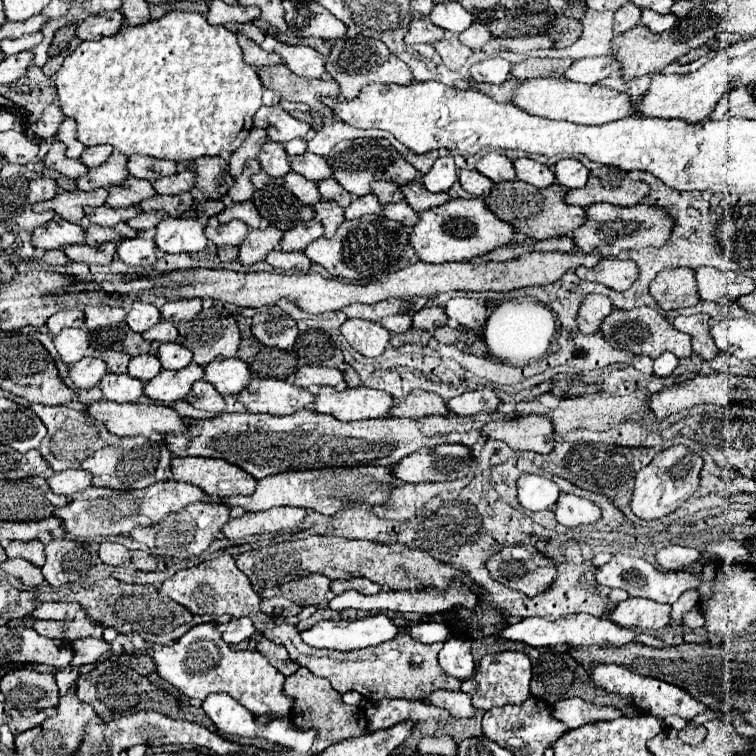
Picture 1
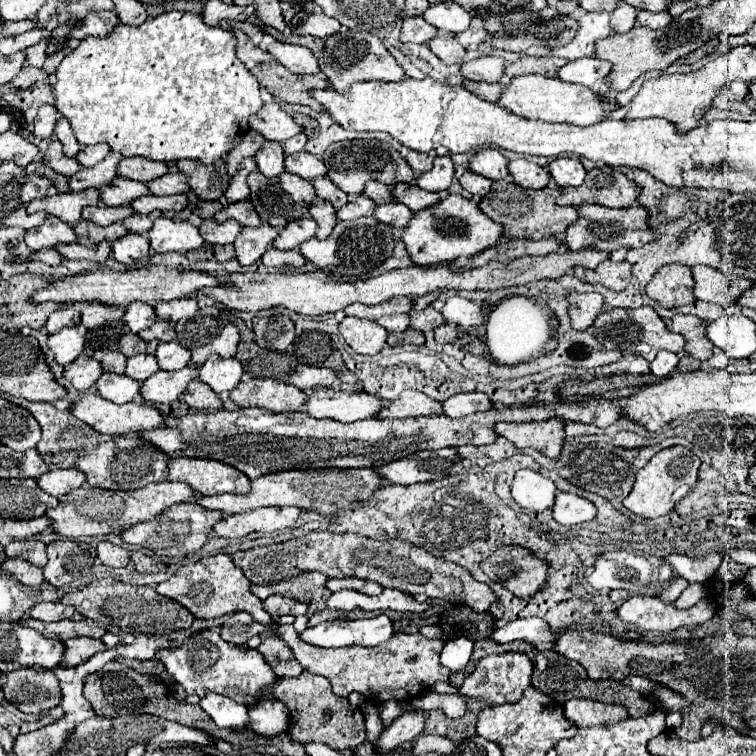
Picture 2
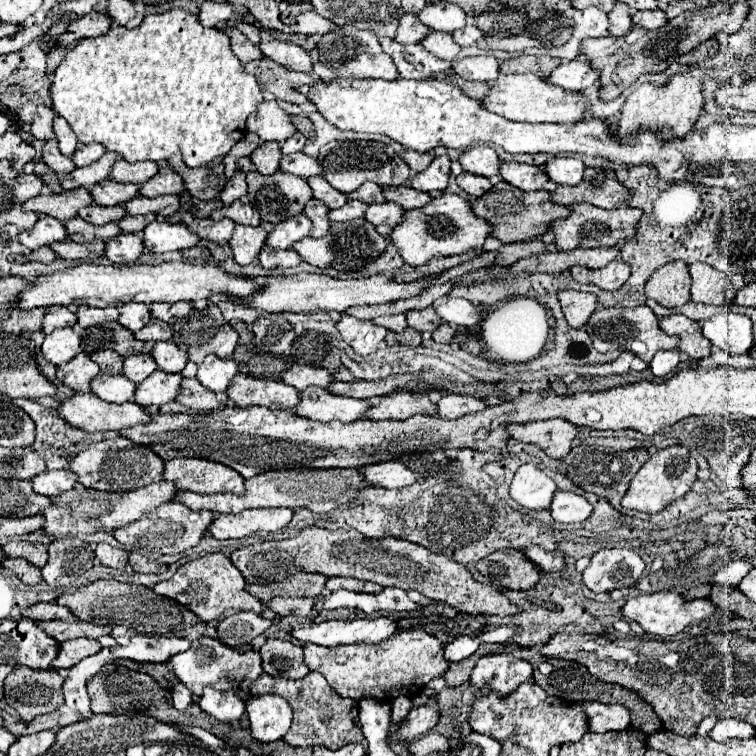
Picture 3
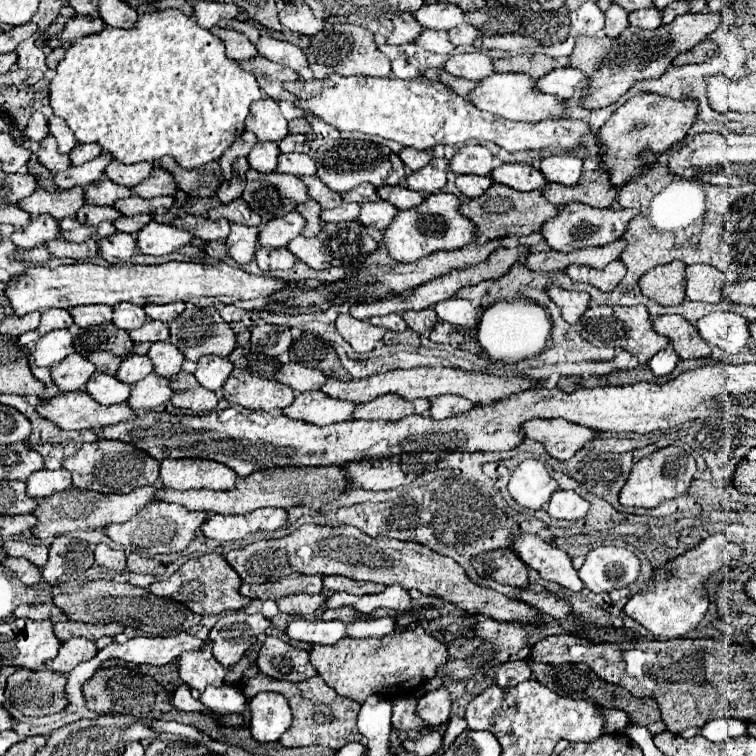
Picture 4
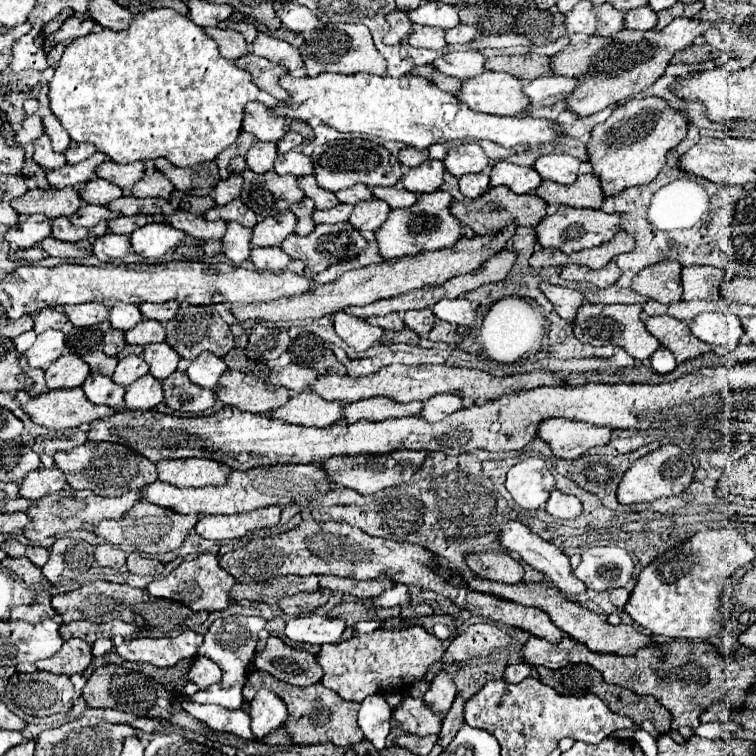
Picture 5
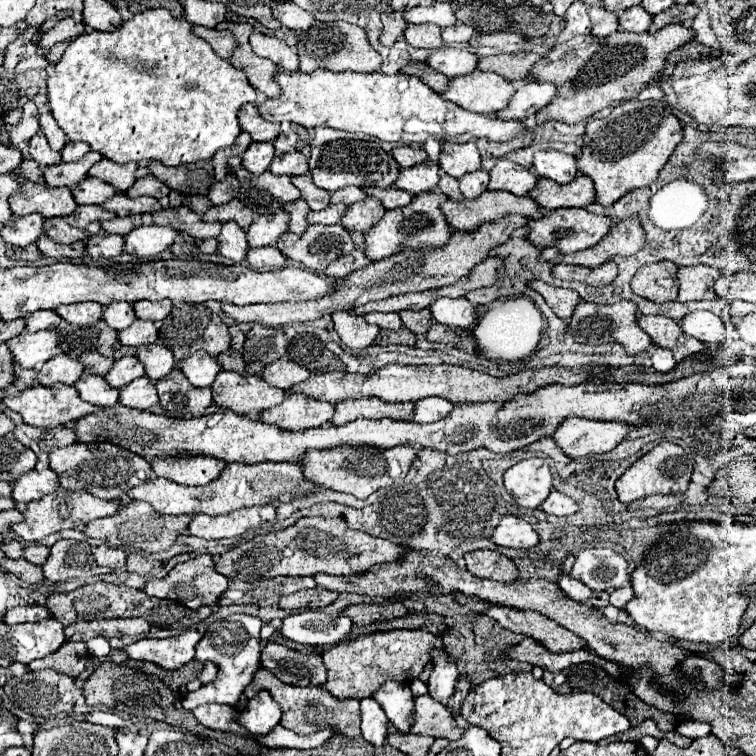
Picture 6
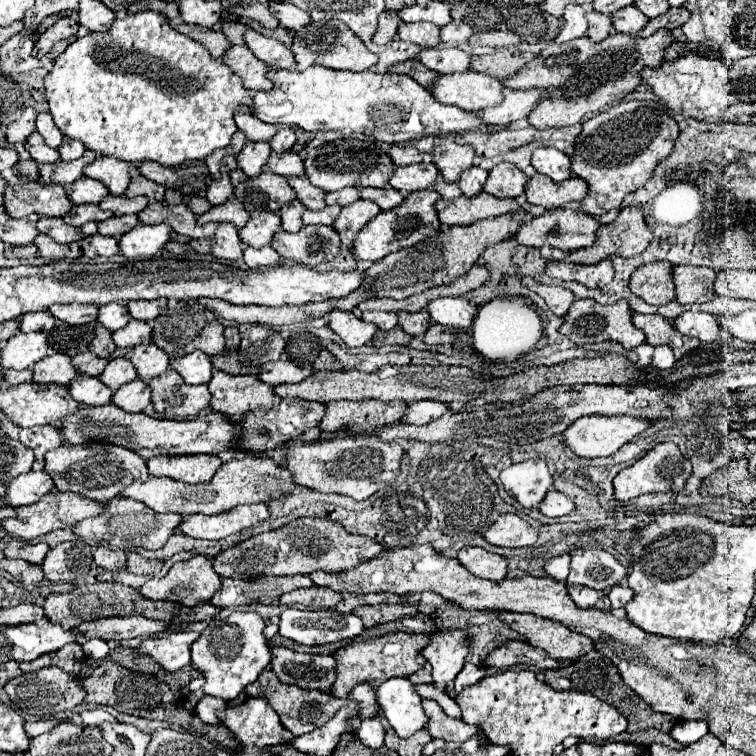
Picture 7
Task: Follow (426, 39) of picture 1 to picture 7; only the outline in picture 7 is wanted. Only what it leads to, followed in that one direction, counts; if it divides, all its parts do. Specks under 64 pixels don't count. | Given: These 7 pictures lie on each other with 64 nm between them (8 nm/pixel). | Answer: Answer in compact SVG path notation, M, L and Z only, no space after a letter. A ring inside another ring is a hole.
M382 12L378 16L378 30L374 34L374 44L388 44L396 38L396 28L400 26L400 18L396 12Z

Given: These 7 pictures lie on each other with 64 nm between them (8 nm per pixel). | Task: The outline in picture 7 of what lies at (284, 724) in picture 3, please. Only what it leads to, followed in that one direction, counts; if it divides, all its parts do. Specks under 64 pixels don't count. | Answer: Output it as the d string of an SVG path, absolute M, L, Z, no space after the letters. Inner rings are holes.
M250 698L230 710L230 730L244 748L264 750L282 744L288 730L280 724L278 714L262 698Z

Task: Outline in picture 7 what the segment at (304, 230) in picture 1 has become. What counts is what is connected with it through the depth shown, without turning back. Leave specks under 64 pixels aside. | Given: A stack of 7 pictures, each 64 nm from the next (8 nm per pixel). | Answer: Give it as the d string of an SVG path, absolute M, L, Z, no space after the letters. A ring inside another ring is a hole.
M254 212L250 214L248 224L238 232L240 232L240 240L246 246L252 246L252 248L268 246L274 234L280 232L280 216L274 212Z

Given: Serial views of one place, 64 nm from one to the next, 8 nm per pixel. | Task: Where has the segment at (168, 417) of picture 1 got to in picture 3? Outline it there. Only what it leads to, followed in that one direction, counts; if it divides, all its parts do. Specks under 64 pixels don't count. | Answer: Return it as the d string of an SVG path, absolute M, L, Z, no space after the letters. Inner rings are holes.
M72 394L62 400L56 408L56 414L70 426L86 432L116 432L134 424L150 422L150 416L142 406L134 402L126 404L108 404L96 394Z

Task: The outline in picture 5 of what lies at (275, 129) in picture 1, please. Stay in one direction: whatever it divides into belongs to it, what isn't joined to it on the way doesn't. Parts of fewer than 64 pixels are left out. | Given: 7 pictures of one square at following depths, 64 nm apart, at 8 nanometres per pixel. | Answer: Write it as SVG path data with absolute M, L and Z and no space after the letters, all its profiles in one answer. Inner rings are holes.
M248 102L244 106L244 124L242 130L254 134L258 140L272 140L278 142L284 136L286 120L274 116L268 106L260 102Z

